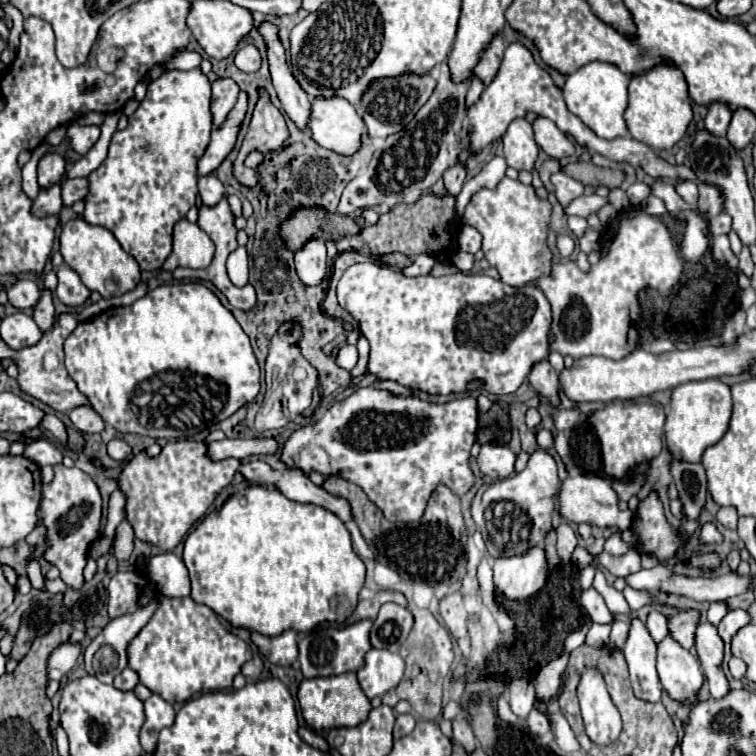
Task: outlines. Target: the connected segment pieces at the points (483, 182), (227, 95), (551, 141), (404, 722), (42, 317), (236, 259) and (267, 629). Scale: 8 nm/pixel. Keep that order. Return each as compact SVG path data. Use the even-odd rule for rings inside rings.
M494 156L482 170L480 174L476 174L472 180L466 180L460 194L456 196L458 204L456 204L456 214L458 218L462 218L462 210L466 206L466 202L470 200L470 196L480 190L480 188L494 188L502 178L504 178L504 172L506 172L506 158L504 156Z
M216 78L212 82L212 116L214 116L214 124L220 126L228 112L232 110L232 106L236 104L238 98L238 84L232 78Z
M538 116L536 120L532 120L532 128L534 128L536 144L550 158L566 158L574 154L574 142L564 132L560 132L552 120Z
M398 714L396 724L394 724L394 738L402 738L410 734L416 726L416 718L412 714Z
M48 288L42 290L40 300L34 306L32 318L34 318L34 322L38 324L38 328L42 332L46 332L46 330L52 328L52 324L54 324L54 306L52 306L52 292Z
M238 246L230 256L228 256L228 276L234 286L246 286L248 284L248 254L244 246Z
M248 486L240 492L236 492L234 496L230 496L220 510L212 510L208 516L204 516L186 536L182 560L190 572L190 582L192 582L192 594L190 596L192 596L192 600L212 608L218 616L226 618L234 628L246 628L246 630L260 632L266 636L278 636L280 632L284 632L288 628L292 628L296 632L308 632L320 622L344 622L356 608L358 592L364 586L364 576L366 576L364 562L354 554L350 534L348 534L344 522L336 514L332 514L326 508L320 508L316 504L300 504L300 502L288 500L284 494L270 490L270 488L264 488L264 486Z

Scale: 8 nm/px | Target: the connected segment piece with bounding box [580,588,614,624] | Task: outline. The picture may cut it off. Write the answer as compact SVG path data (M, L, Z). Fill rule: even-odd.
M594 588L584 590L580 602L582 602L582 606L586 608L586 612L590 614L590 618L592 618L594 622L604 624L604 622L612 622L612 620L614 620L612 612L610 612L610 610L606 608L606 604L604 604L604 598L602 598Z

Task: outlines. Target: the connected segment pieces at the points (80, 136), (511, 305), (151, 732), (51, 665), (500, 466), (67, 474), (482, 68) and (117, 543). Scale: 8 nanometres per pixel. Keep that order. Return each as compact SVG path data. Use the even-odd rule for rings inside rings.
M68 124L66 134L70 140L70 148L74 148L78 154L86 154L94 146L94 142L100 138L100 126Z
M364 262L364 264L350 266L342 274L342 278L338 282L338 302L344 310L348 310L354 316L354 320L358 320L364 338L370 342L368 372L374 374L378 380L394 380L394 382L400 382L402 386L408 386L412 390L420 390L426 394L444 394L446 396L446 394L462 394L462 392L472 392L472 390L484 390L488 394L512 394L526 380L532 364L536 364L536 360L544 360L548 356L550 304L548 304L544 292L540 292L540 288L534 282L516 288L516 286L508 286L502 280L494 280L484 274L464 274L464 272L454 272L454 274L440 276L440 278L436 278L432 274L408 278L400 272L400 268L386 266L380 262Z
M152 694L146 702L144 702L144 710L146 710L146 722L142 726L140 732L140 742L142 742L142 750L146 754L154 752L156 748L156 740L158 740L158 732L166 726L174 724L174 708L160 696Z
M60 644L48 658L48 678L50 680L62 680L62 676L66 676L76 660L80 656L80 646L78 644Z
M482 444L480 454L476 458L482 474L490 476L492 480L496 478L506 478L514 470L516 454L506 448L506 446L492 446L492 444Z
M56 464L52 482L42 484L42 500L36 516L38 524L46 528L44 560L60 570L60 578L70 588L80 588L84 584L82 570L86 566L88 548L102 536L102 496L96 482L76 466L66 468L64 464Z
M496 36L496 40L492 40L492 44L486 48L480 64L474 68L474 76L478 80L482 80L484 86L488 86L494 80L494 76L498 74L500 64L502 64L502 58L504 58L502 36Z
M122 520L114 534L114 556L118 560L128 560L134 550L134 530L128 520Z

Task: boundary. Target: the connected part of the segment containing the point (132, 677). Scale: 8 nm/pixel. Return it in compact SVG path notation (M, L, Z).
M124 668L124 672L120 672L116 678L114 678L114 686L118 688L118 690L134 690L134 686L138 684L140 680L138 680L138 676L136 676L136 672L132 672L130 668Z

